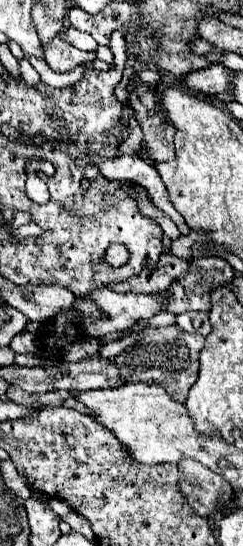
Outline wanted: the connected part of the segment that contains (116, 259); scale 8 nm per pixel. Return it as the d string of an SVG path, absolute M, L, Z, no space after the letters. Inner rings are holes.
M110 245L108 251L106 251L106 261L112 265L112 267L122 267L126 265L130 257L130 251L126 249L126 245Z

